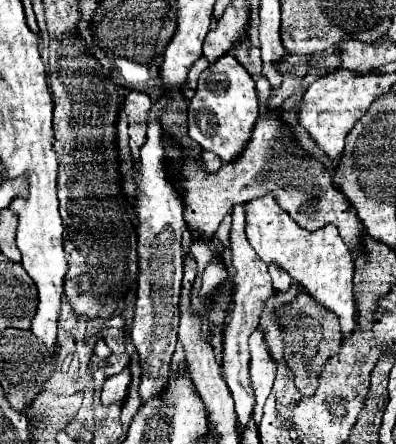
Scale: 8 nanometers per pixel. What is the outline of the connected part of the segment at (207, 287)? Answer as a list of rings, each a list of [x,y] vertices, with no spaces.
[[[210,263],[208,269],[202,275],[202,289],[200,289],[200,297],[206,299],[208,295],[212,295],[216,291],[216,287],[226,279],[226,267],[222,263]]]

